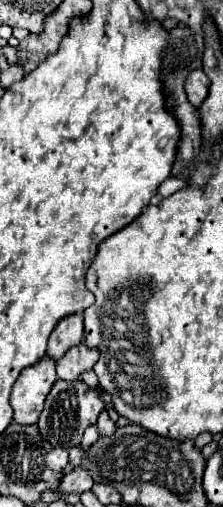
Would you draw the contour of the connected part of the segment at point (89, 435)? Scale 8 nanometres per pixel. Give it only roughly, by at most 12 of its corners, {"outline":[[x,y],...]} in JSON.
{"outline":[[96,425],[84,432],[80,449],[85,450],[98,440],[100,434]]}

